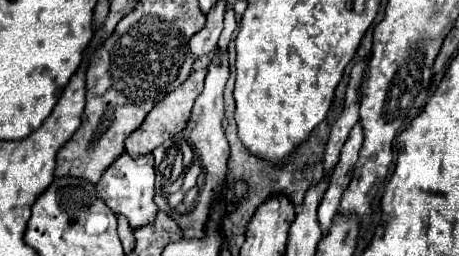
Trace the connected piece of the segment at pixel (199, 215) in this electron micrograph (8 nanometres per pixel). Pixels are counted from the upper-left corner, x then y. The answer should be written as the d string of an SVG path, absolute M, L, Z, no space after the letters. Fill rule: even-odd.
M217 49L217 51L215 51L215 57L211 59L211 63L209 63L209 67L207 67L207 77L205 77L203 93L197 97L197 101L195 101L195 105L193 105L193 111L191 111L191 119L187 121L185 129L179 131L179 135L173 135L171 139L167 139L163 145L159 145L159 147L153 151L155 169L157 169L157 171L161 171L161 167L173 167L173 161L175 161L175 157L177 157L177 151L179 151L181 141L187 141L193 151L199 151L197 159L201 161L201 167L203 167L203 171L205 171L205 185L203 185L203 189L201 189L201 193L199 193L199 199L197 199L193 211L181 215L181 213L173 211L169 205L167 205L167 207L159 207L159 211L167 213L171 219L177 221L177 225L179 225L181 231L183 231L183 237L203 237L211 201L213 201L215 195L219 195L219 191L223 191L223 187L225 187L227 159L229 159L229 144L227 139L225 139L225 131L223 131L221 123L223 123L223 89L225 89L227 77L229 77L229 55L227 55L227 51Z

